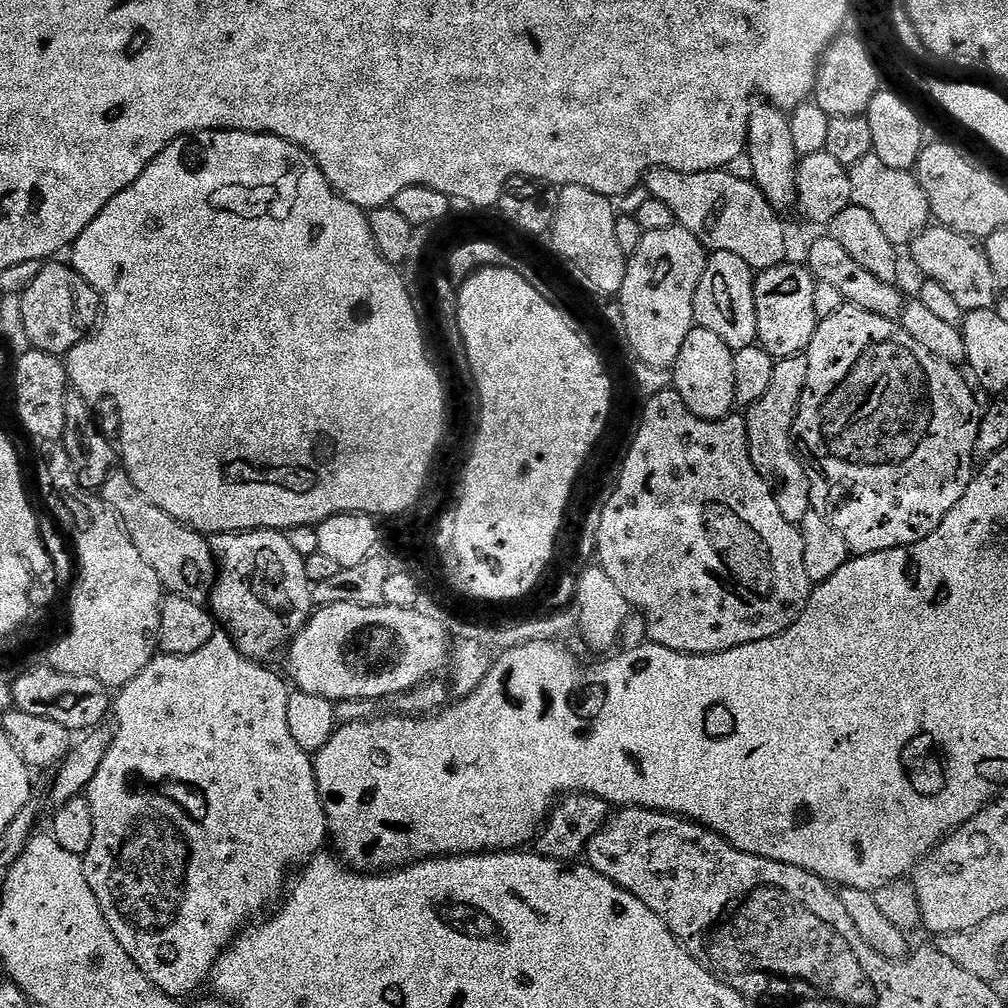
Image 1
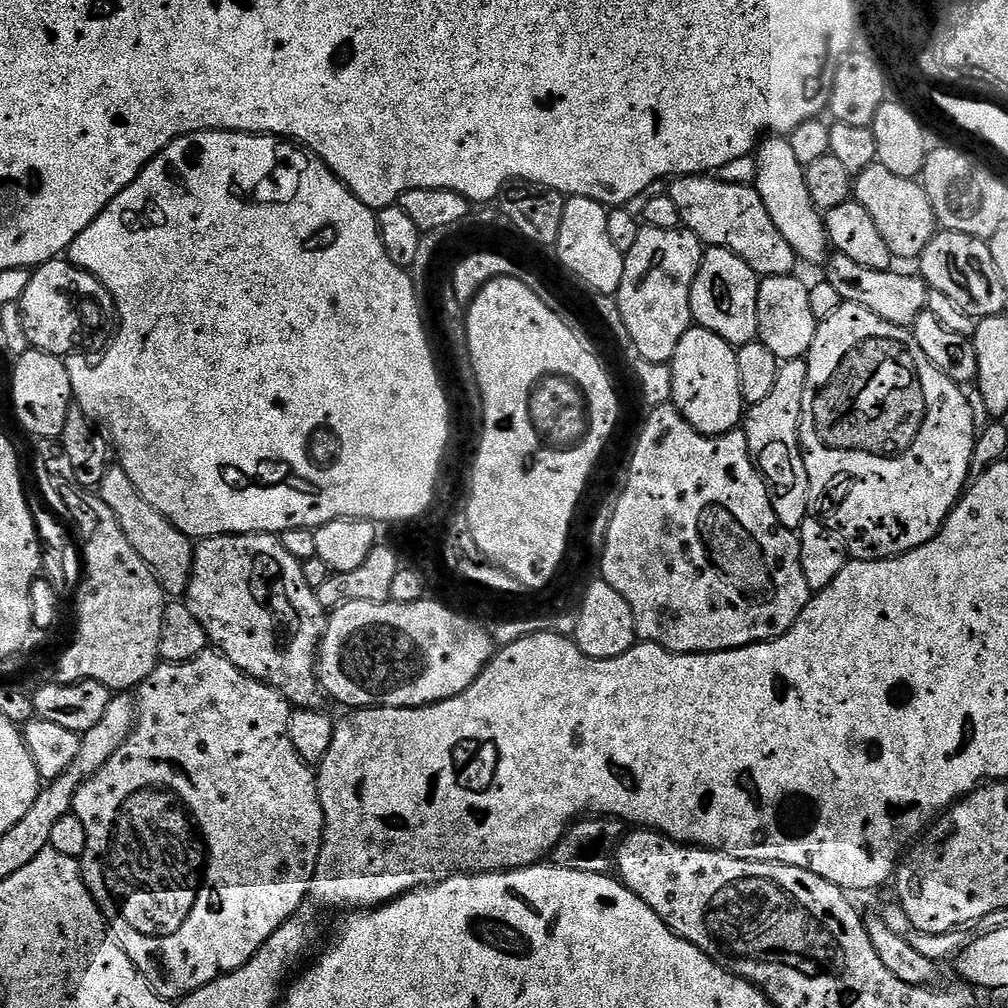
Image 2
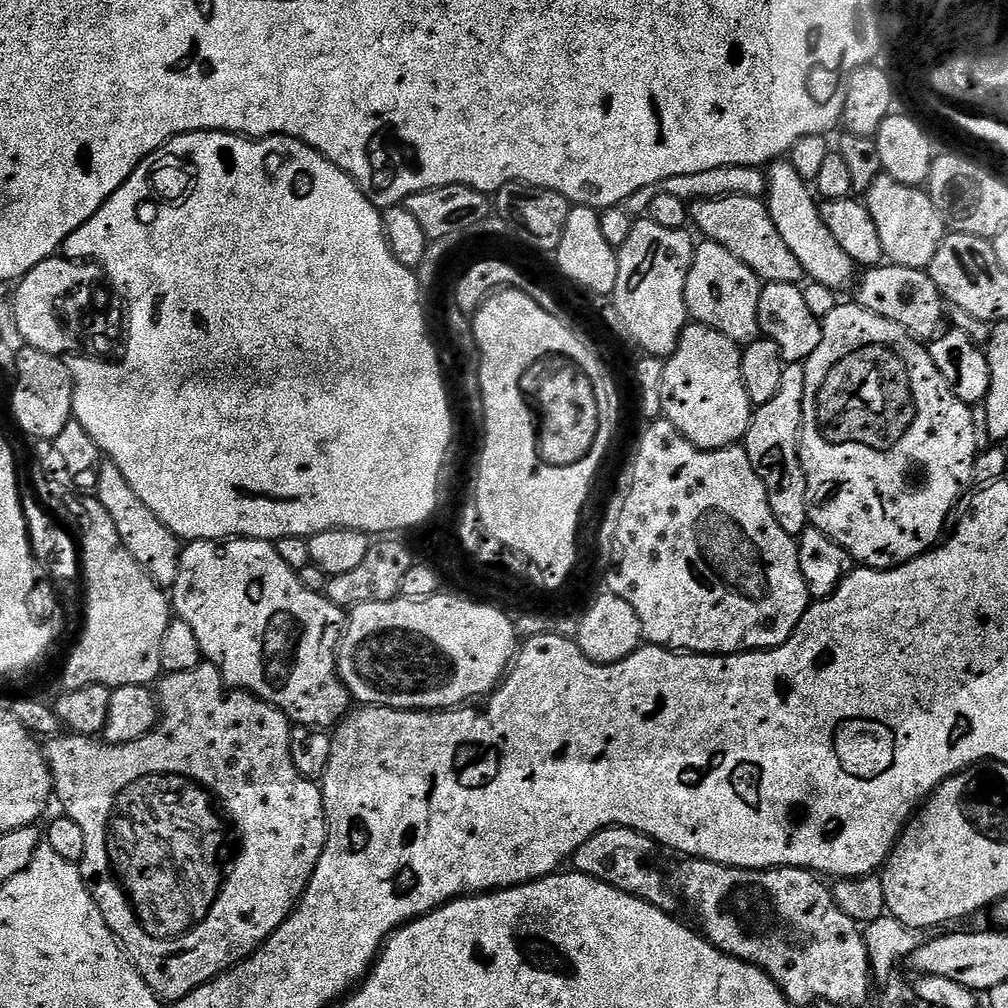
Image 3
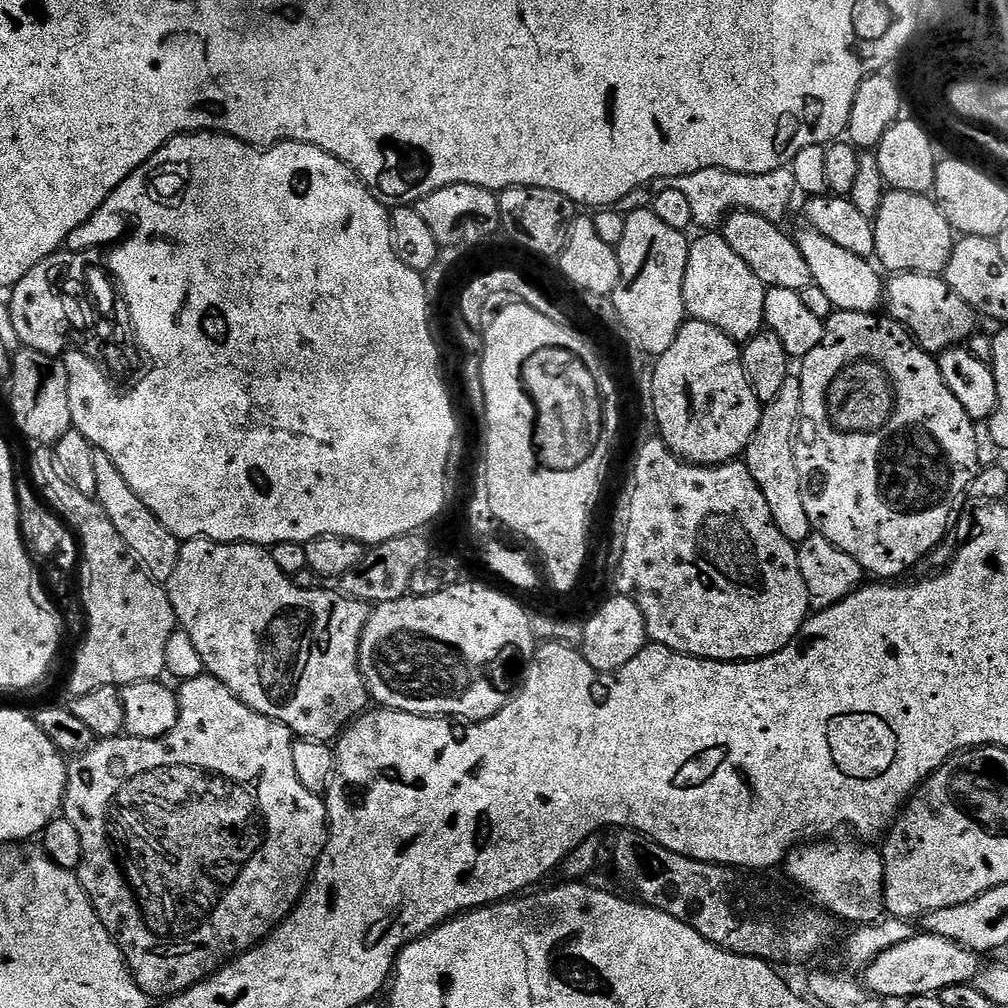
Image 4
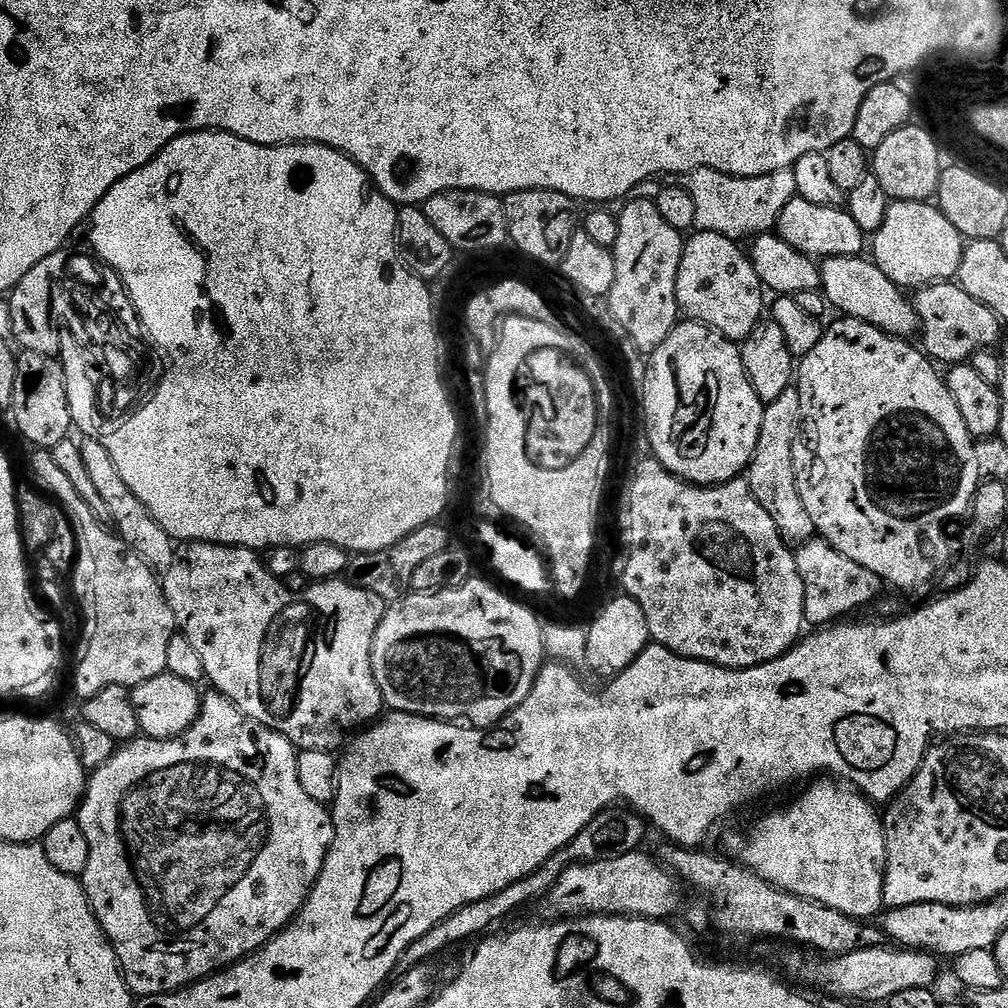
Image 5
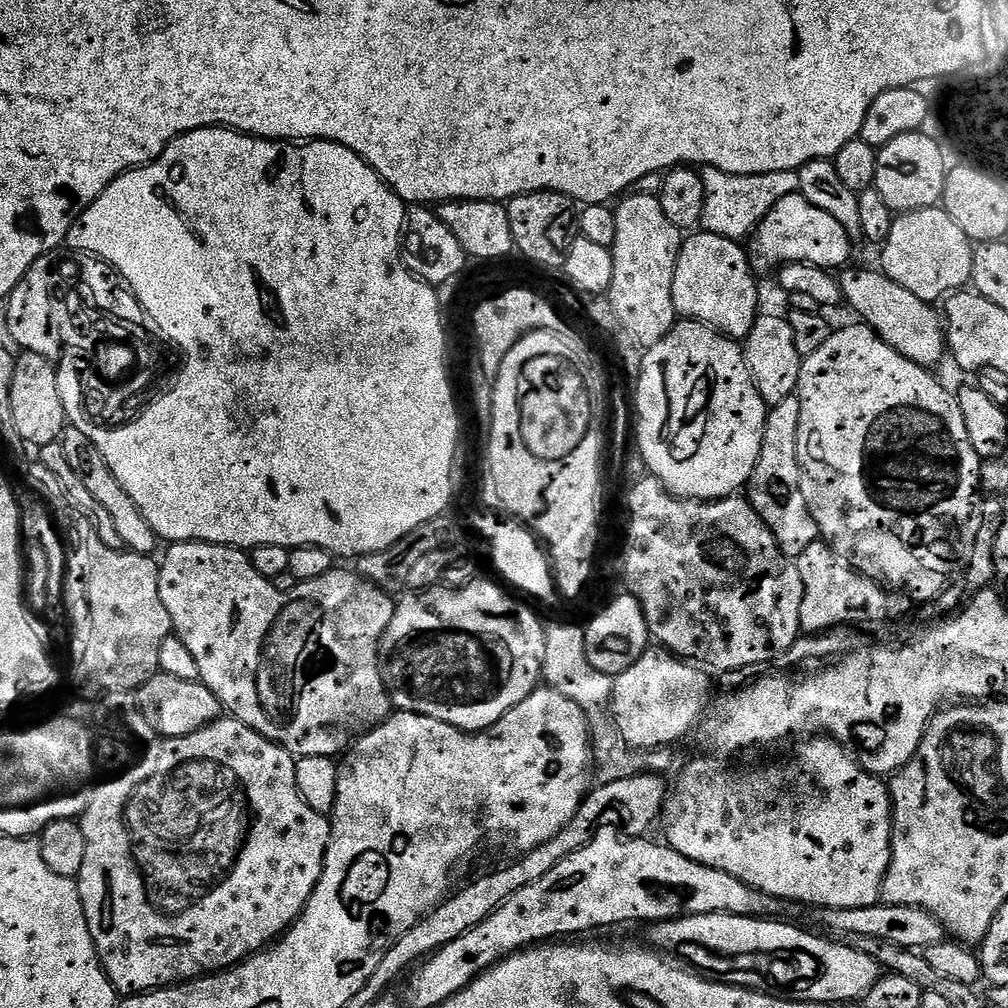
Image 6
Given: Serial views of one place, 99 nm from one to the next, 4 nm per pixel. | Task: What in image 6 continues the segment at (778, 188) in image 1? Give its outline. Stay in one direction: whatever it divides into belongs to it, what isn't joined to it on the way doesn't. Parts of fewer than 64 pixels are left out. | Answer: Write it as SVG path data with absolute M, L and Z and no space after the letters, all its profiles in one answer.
M848 266L839 273L843 299L857 312L859 319L882 337L894 350L915 364L933 366L946 356L946 329L941 313L929 301L910 294L906 286L898 286L883 271Z

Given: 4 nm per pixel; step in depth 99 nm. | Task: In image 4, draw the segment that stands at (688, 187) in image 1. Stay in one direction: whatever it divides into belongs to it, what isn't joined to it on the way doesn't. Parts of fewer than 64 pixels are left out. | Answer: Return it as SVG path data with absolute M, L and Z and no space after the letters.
M732 212L725 218L722 225L722 235L730 250L758 274L765 289L781 288L800 293L803 288L812 284L810 266L806 266L806 258L802 258L802 250L796 245L791 235L780 229L779 223L762 218L753 212Z

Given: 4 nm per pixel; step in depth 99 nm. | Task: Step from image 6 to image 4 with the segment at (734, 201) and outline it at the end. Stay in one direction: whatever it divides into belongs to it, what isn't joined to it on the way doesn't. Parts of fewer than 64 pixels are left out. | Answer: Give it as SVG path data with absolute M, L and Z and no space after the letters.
M791 167L770 170L770 174L738 174L725 168L711 168L710 170L698 170L694 174L682 174L681 176L669 176L663 180L654 180L650 188L653 193L662 190L679 190L689 200L690 210L694 214L693 225L697 229L700 227L700 230L719 229L725 218L732 212L753 212L773 222L783 221L783 216L792 208L792 199L798 196Z

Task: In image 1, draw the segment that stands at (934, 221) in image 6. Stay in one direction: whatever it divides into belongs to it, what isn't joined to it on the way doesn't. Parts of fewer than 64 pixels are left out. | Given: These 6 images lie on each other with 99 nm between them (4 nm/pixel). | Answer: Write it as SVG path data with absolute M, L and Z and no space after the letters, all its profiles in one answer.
M873 154L862 158L862 162L853 166L848 177L852 203L862 206L862 210L868 211L878 221L878 226L884 231L886 238L890 238L892 244L911 245L912 241L929 227L934 216L932 206L926 198L926 190L922 190L920 181L911 171L894 170L894 166L886 166L882 158Z

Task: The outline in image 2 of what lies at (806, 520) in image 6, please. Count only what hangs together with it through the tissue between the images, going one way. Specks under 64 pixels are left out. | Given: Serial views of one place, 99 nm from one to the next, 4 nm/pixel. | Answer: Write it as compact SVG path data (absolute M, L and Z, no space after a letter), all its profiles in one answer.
M785 360L781 363L778 382L774 382L774 390L770 390L770 398L751 405L747 409L742 421L742 431L748 439L748 453L760 470L768 484L768 493L774 506L774 514L778 514L778 522L782 526L793 530L799 530L804 520L810 516L810 493L808 490L808 475L804 465L804 453L802 451L802 421L806 416L806 397L808 396L808 361Z

